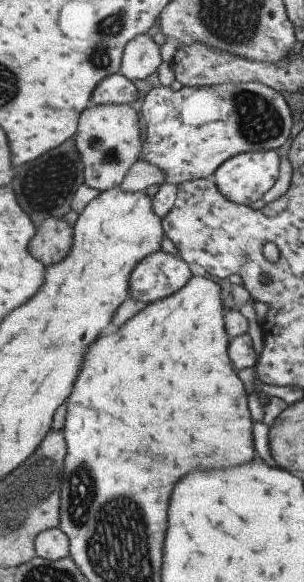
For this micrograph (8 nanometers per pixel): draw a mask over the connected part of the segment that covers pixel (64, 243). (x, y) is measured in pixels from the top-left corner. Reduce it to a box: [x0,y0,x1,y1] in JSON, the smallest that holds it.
[29,217,72,265]

